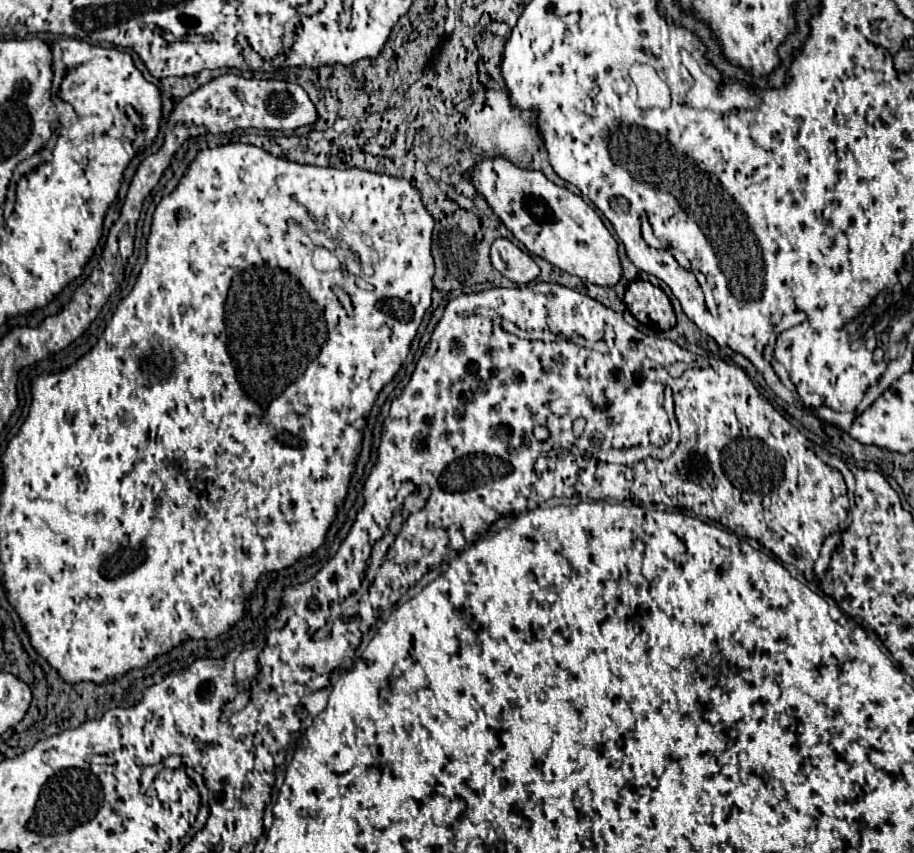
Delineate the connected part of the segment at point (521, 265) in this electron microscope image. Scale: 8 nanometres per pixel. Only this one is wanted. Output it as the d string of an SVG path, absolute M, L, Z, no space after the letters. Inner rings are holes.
M498 238L492 244L492 266L516 284L528 284L540 274L538 264L506 238Z

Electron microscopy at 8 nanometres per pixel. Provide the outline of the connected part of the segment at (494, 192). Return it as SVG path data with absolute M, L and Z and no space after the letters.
M502 156L478 160L474 168L464 172L464 180L474 184L476 192L530 254L590 284L614 286L620 280L622 268L616 240L600 216L568 188L556 186L538 170L518 168Z

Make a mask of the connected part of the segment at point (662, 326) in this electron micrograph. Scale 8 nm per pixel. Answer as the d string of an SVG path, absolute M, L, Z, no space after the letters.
M632 280L626 288L624 302L640 324L656 324L658 332L670 330L676 324L674 308L660 286L654 286L644 280Z

